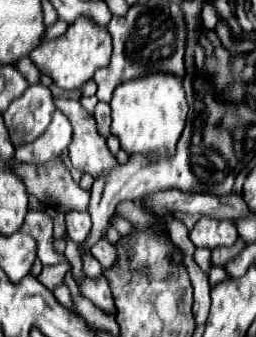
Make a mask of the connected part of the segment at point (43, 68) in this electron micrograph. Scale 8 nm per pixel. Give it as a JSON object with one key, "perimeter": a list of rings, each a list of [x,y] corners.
{"perimeter":[[[79,17],[67,27],[63,35],[37,45],[29,57],[41,73],[49,75],[55,81],[57,87],[75,91],[75,89],[81,89],[81,85],[89,81],[93,73],[99,67],[107,65],[107,61],[111,59],[111,35],[105,25],[97,25],[89,17]]]}

